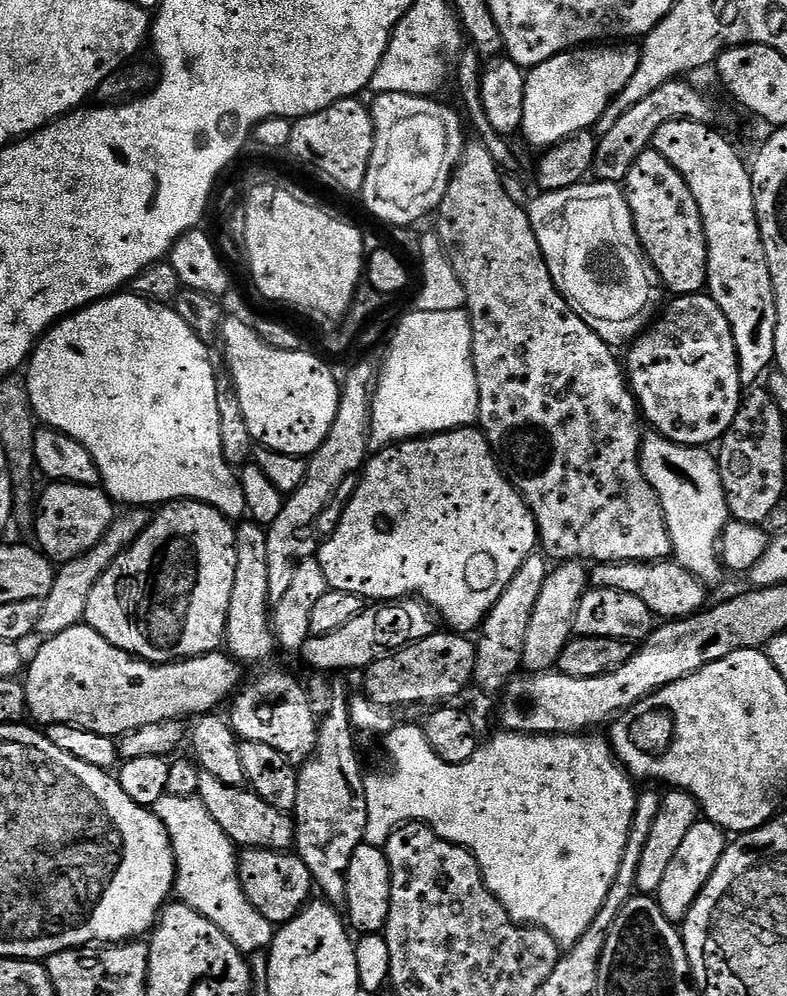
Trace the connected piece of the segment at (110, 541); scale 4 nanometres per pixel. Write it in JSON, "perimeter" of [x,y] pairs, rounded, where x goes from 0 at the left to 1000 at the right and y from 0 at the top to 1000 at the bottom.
{"perimeter":[[[168,508],[154,513],[135,532],[135,536],[114,553],[71,570],[69,588],[64,588],[58,608],[53,608],[53,616],[46,626],[46,635],[53,637],[52,640],[72,639],[79,637],[79,633],[89,633],[95,627],[105,623],[114,592],[119,592],[125,580],[130,580],[132,573],[182,536],[189,521],[189,511],[183,508]]]}

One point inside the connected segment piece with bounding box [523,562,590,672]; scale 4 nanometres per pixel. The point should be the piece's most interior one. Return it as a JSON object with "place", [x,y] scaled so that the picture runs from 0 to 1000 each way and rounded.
{"place":[700,631]}

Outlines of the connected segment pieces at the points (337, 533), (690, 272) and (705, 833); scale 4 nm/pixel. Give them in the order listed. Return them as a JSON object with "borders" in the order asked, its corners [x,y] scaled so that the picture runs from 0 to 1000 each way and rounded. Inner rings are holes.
{"borders":[[[[596,428],[579,430],[574,434],[555,434],[553,438],[516,442],[507,448],[484,450],[464,465],[455,481],[457,487],[454,488],[452,495],[443,500],[442,507],[438,508],[437,515],[433,516],[432,523],[422,534],[422,539],[413,546],[410,543],[404,550],[404,561],[417,589],[455,596],[468,604],[502,604],[515,600],[532,600],[549,611],[550,615],[557,616],[563,626],[564,622],[569,626],[565,628],[573,634],[586,637],[604,636],[614,628],[615,620],[628,608],[628,604],[638,600],[638,592],[648,588],[648,580],[658,576],[658,568],[663,568],[663,564],[668,564],[672,556],[684,550],[681,522],[671,510],[671,505],[662,500],[661,493],[645,485],[645,480],[640,477],[615,435],[609,429]]],[[[825,151],[811,159],[811,163],[806,163],[806,167],[801,167],[795,196],[817,255],[823,258],[825,266],[839,276],[840,286],[848,292],[850,289],[854,295],[865,297],[893,294],[900,284],[900,248],[887,203],[882,203],[882,195],[877,195],[877,187],[872,187],[867,175],[861,175],[861,171],[856,171],[856,167],[851,167],[841,155]]],[[[891,821],[882,829],[877,829],[872,842],[863,847],[856,862],[851,864],[851,869],[846,872],[846,879],[841,881],[841,890],[836,890],[831,898],[841,918],[846,918],[849,924],[867,926],[874,921],[887,898],[892,898],[897,886],[907,878],[926,846],[926,840],[920,832],[907,825]]]]}

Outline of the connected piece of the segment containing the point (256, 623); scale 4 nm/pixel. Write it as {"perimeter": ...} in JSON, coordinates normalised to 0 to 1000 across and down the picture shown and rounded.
{"perimeter":[[[310,525],[300,530],[297,596],[292,596],[292,612],[290,613],[285,641],[288,658],[294,662],[314,668],[313,666],[325,667],[329,663],[343,662],[346,654],[352,654],[353,646],[343,626],[341,604],[341,580],[343,578],[343,570],[338,565],[341,535],[329,526]]]}

